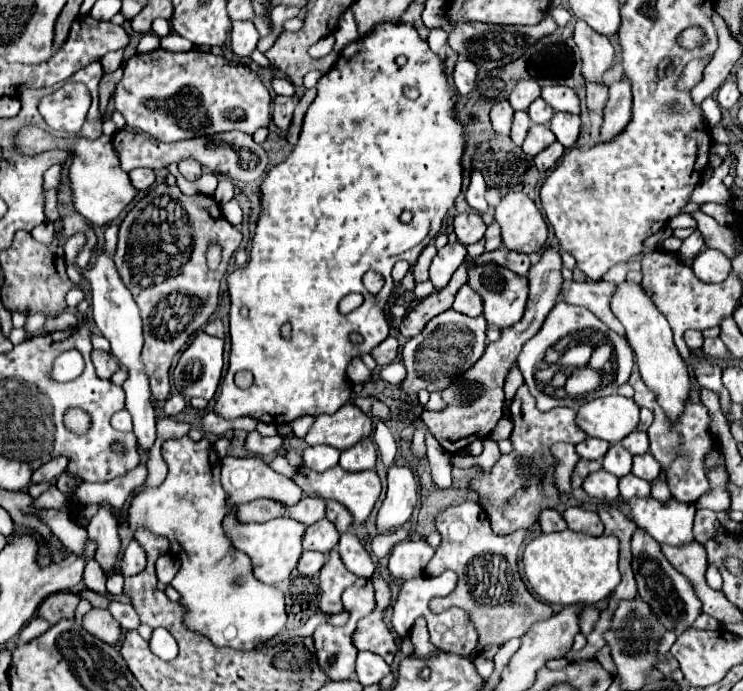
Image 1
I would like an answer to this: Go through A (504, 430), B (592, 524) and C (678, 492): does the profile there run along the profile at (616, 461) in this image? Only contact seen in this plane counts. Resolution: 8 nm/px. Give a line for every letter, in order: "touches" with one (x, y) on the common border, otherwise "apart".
A: apart
B: apart
C: apart

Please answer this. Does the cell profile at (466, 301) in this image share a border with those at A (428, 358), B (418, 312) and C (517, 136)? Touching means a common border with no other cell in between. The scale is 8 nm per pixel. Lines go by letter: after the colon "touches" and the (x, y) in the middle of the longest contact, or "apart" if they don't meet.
A: touches (460, 312)
B: touches (455, 293)
C: apart

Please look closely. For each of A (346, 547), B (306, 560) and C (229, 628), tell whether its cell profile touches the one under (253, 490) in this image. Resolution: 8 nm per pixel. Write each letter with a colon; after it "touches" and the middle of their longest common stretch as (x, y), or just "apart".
A: apart
B: apart
C: touches (223, 487)

